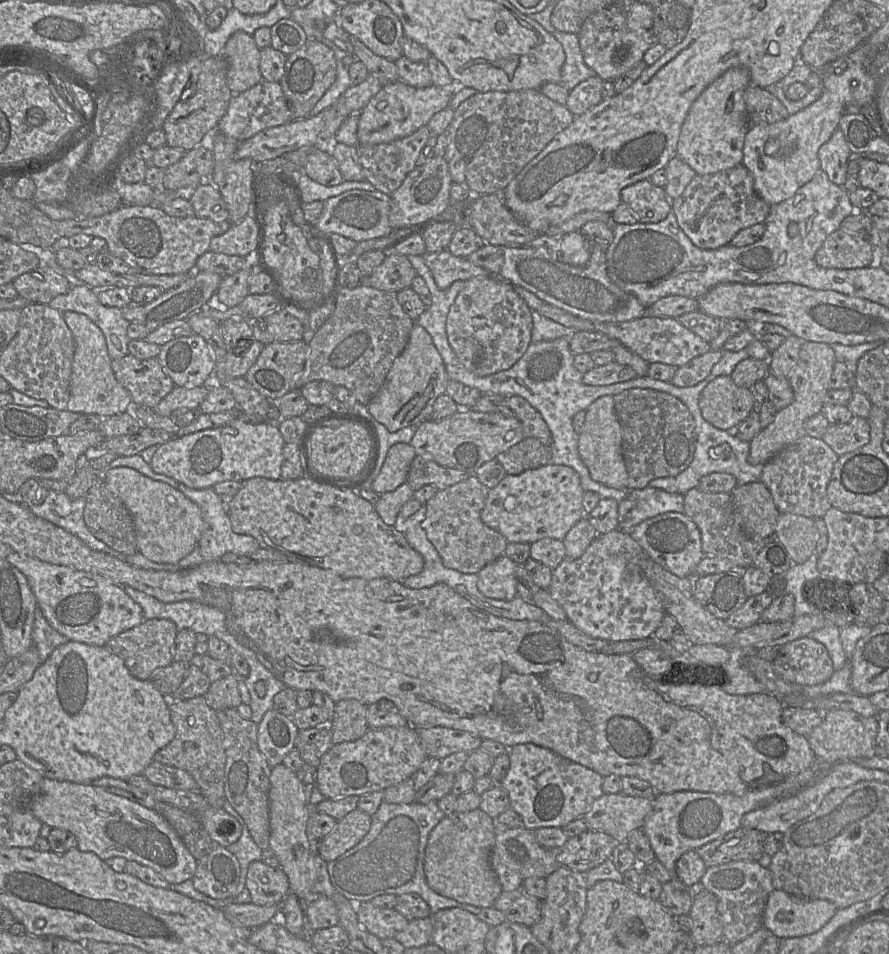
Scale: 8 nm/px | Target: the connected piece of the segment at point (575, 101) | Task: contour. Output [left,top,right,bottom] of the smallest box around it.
[567,75,604,116]

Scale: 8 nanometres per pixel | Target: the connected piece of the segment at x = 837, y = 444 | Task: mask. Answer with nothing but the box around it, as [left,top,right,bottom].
[823,416,870,456]

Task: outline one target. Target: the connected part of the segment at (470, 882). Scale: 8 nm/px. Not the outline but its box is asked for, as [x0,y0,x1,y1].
[424,807,502,908]

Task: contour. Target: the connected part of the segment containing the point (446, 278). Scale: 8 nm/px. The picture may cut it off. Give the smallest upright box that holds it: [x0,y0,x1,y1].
[422,249,493,289]

